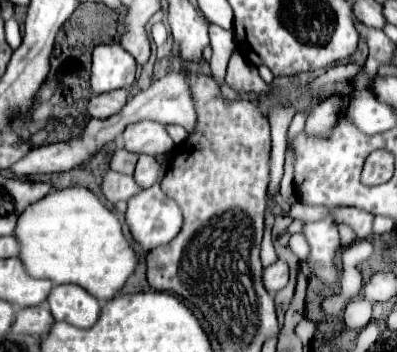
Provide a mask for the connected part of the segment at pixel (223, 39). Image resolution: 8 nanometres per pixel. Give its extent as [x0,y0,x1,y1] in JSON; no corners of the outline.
[210,25,234,87]

